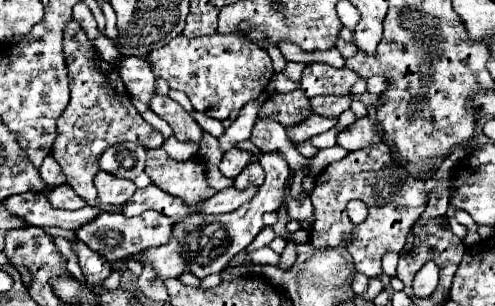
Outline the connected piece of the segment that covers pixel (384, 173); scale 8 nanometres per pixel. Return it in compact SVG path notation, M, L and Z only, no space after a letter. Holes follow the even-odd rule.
M363 148L357 152L349 152L347 158L339 162L331 162L317 178L315 190L311 192L313 208L315 208L315 224L311 228L311 244L319 250L337 248L343 244L343 236L349 232L353 242L347 246L353 256L353 264L357 272L363 272L369 278L381 276L381 258L387 252L401 252L407 232L413 222L423 214L427 206L429 192L425 190L425 182L421 176L409 174L393 154L383 152L381 156ZM363 200L369 208L369 216L363 224L355 226L347 216L347 202Z

